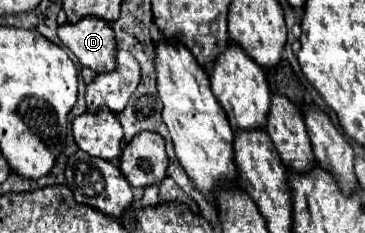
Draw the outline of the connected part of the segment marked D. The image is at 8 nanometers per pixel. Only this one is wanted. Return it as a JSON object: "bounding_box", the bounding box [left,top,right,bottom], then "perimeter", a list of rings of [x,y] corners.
{"bounding_box":[58,17,116,73],"perimeter":[[[84,17],[78,23],[58,27],[60,41],[78,57],[84,67],[96,73],[116,67],[116,39],[112,27],[98,17]]]}

